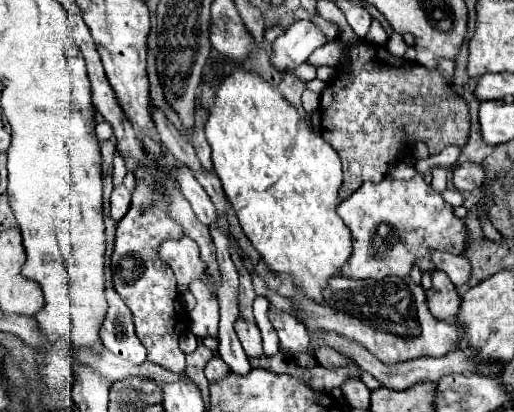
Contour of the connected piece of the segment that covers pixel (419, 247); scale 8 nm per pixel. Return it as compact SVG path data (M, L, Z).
M417 175L411 181L383 179L379 185L363 183L349 199L337 205L337 213L353 235L353 253L347 263L339 269L339 275L349 279L383 279L387 275L405 277L413 263L433 273L435 267L429 259L429 247L449 253L463 253L465 247L465 225L453 215L449 203L443 201L441 193Z

